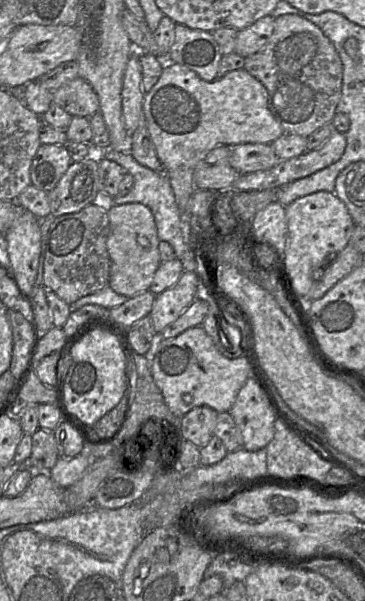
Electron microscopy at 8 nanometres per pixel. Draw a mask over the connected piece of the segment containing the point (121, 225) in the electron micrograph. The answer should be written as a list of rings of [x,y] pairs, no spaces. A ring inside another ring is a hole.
[[[141,203],[114,205],[107,214],[107,250],[111,261],[109,286],[121,295],[134,297],[150,289],[155,273],[162,263],[154,215],[149,207]]]

